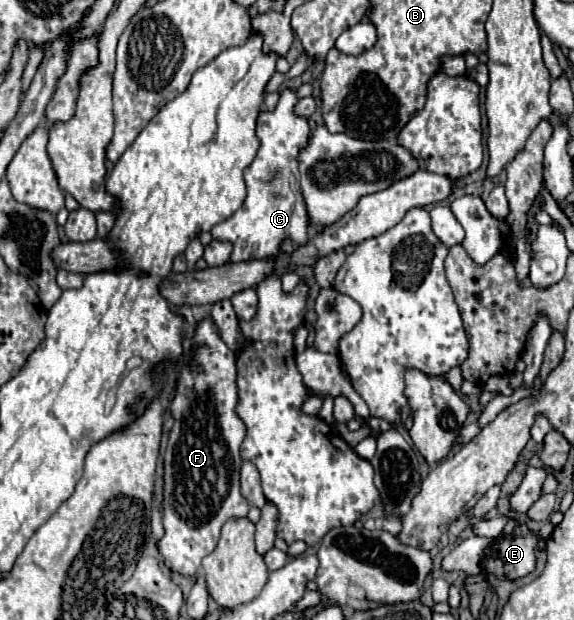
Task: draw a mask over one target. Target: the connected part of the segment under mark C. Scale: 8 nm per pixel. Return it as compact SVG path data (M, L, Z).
M285 90L279 96L277 108L273 112L259 114L257 138L261 142L261 148L255 160L245 168L247 198L233 216L211 228L215 240L233 242L231 262L277 258L277 254L281 254L283 240L291 240L293 248L299 248L311 238L311 218L297 178L297 154L309 140L309 126L305 118L297 118L293 114L295 104L295 92Z

